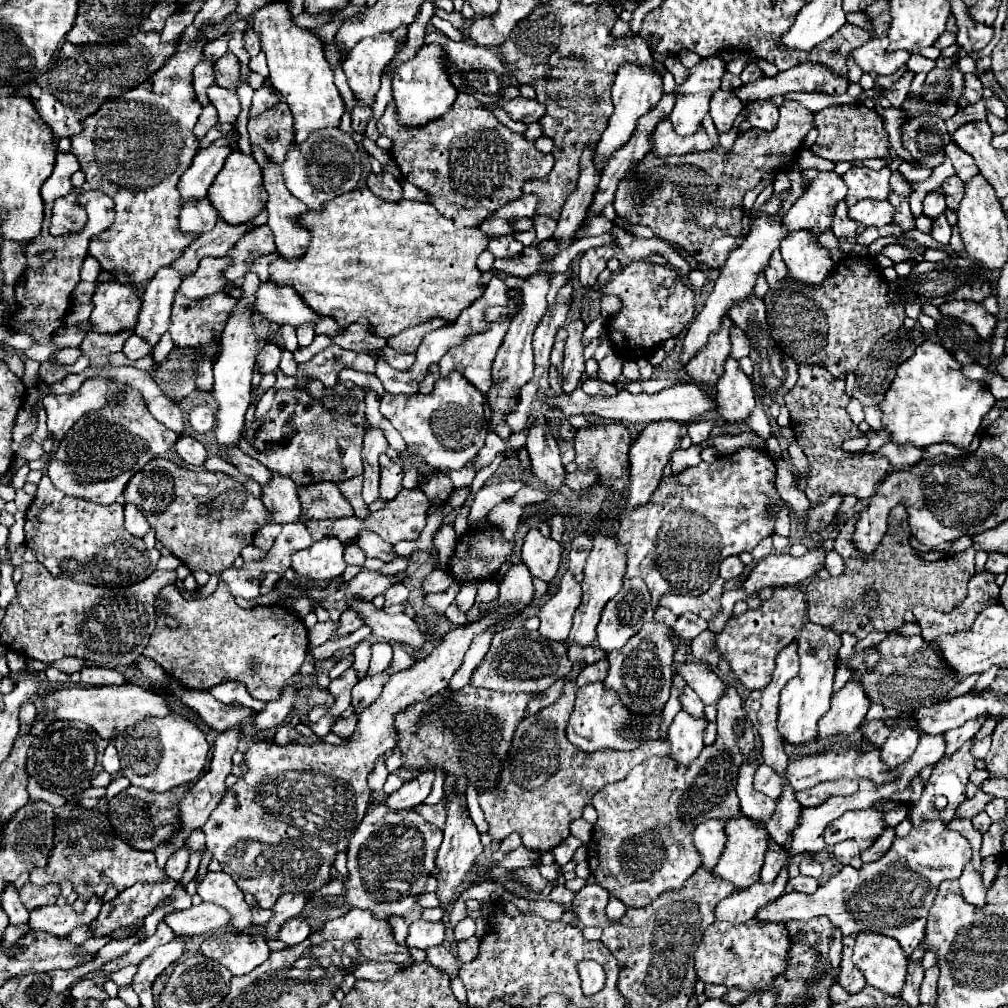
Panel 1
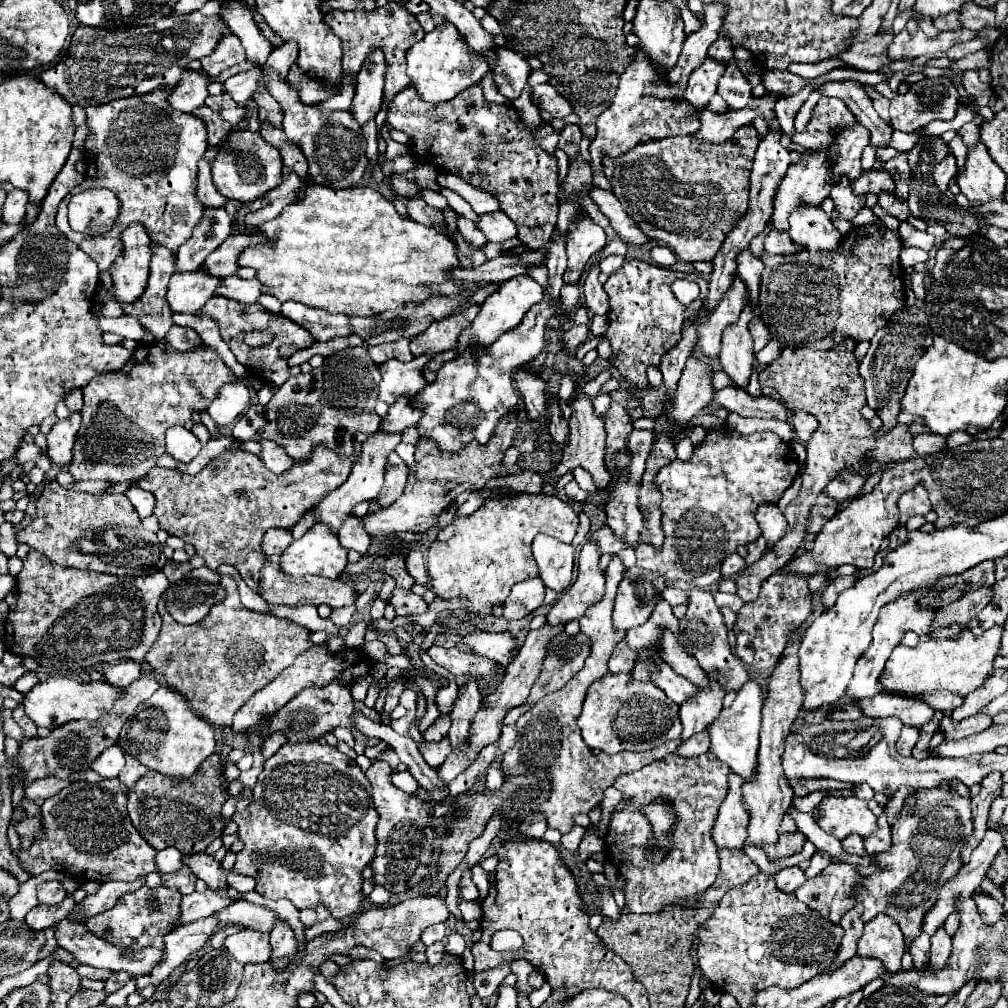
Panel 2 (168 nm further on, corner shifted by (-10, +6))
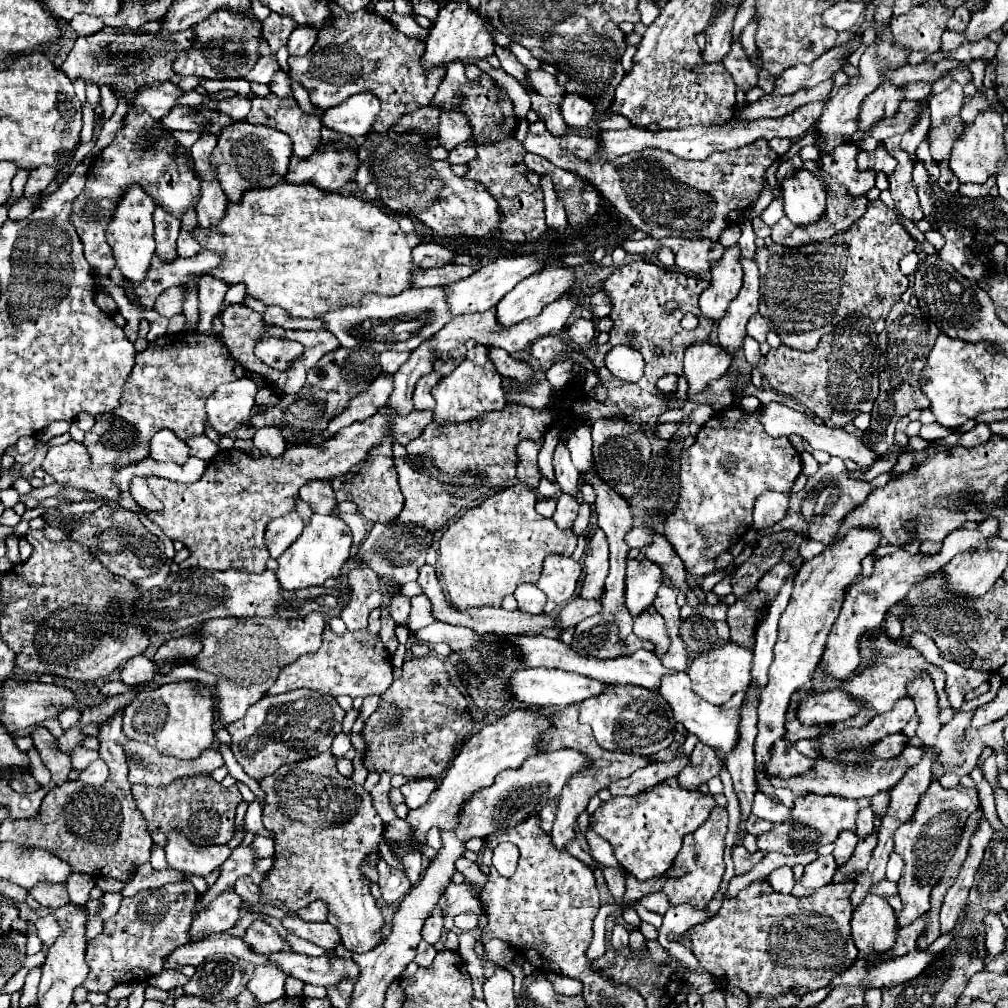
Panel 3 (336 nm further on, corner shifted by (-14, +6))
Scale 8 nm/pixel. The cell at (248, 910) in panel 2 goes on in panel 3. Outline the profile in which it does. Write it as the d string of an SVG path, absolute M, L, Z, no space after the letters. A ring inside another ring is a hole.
M285 916L281 918L281 924L285 930L293 932L295 936L299 938L305 938L321 948L335 948L339 942L341 942L341 936L337 932L337 928L333 928L329 922L325 924L309 924L309 922L303 922L301 918L295 918L295 916Z

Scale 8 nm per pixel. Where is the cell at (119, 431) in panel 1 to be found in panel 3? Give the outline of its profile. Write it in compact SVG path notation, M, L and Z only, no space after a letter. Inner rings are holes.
M177 332L149 342L143 352L137 352L135 366L123 386L123 398L111 414L99 414L95 426L85 434L85 448L91 466L123 468L149 458L147 446L163 428L176 431L182 440L203 434L205 400L219 384L235 380L235 362L227 358L219 338L201 332Z

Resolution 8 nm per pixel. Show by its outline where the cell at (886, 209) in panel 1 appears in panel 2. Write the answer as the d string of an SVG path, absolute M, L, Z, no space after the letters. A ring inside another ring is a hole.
M865 170L857 180L851 180L851 188L855 194L881 194L883 190L893 192L895 184L887 170Z

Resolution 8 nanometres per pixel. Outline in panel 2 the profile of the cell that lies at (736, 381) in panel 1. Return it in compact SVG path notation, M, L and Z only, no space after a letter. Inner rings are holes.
M747 300L739 314L739 320L727 326L721 340L721 352L719 352L721 366L739 388L747 386L753 368L753 338L747 330L747 324L753 318L753 314L755 314L753 306Z

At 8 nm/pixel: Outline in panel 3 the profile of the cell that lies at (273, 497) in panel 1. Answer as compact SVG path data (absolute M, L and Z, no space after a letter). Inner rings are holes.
M273 426L257 430L257 434L253 436L253 444L263 456L271 456L271 458L279 458L283 454L283 450L287 450L287 444L285 444L279 428L273 428Z

